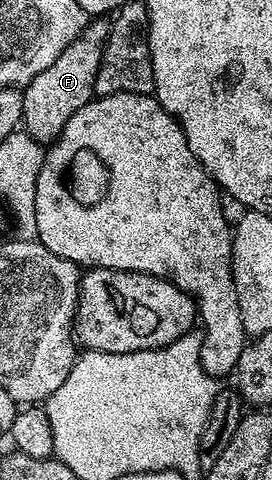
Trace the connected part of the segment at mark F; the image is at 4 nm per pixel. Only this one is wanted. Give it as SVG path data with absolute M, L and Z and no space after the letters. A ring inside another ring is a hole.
M105 18L90 19L79 38L75 38L75 42L71 42L71 46L67 46L67 50L63 50L63 54L59 54L59 58L55 58L55 62L51 62L47 70L43 70L43 74L35 74L35 78L31 78L31 82L24 85L21 123L24 131L38 143L52 145L61 135L63 126L71 122L71 114L75 114L75 110L94 99L95 74L99 74L99 66L103 62L109 25L110 21Z

